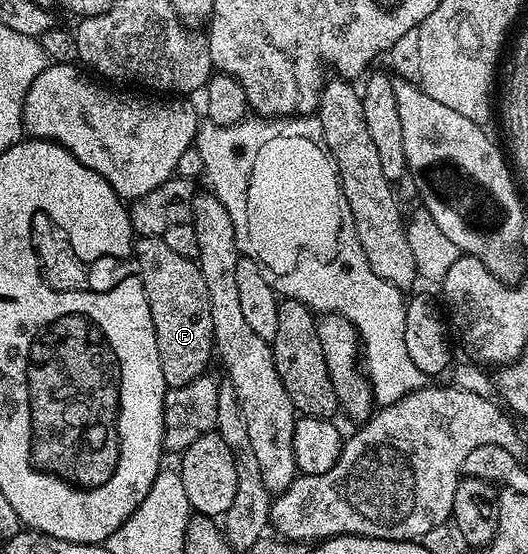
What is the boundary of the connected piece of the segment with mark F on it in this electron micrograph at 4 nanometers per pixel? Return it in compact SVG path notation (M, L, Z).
M138 237L135 242L135 258L137 254L137 270L136 273L143 284L143 292L147 296L147 308L151 308L151 324L155 324L155 344L159 344L159 368L163 368L163 380L166 387L172 388L182 386L183 384L191 384L191 380L202 377L206 373L205 370L209 366L209 361L214 361L215 347L213 345L213 325L211 324L211 300L207 296L207 280L203 280L203 272L197 267L196 261L187 256L179 256L169 247L164 237L159 238L142 238Z

